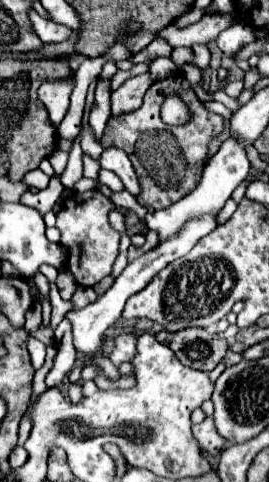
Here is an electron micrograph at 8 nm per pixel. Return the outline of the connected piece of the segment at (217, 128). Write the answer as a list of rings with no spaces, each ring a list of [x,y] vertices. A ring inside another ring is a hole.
[[[176,74],[166,80],[154,82],[148,88],[144,104],[138,110],[128,112],[126,116],[120,118],[110,118],[102,136],[102,146],[116,144],[128,154],[140,182],[140,194],[136,196],[138,204],[144,208],[150,206],[154,210],[160,210],[184,198],[198,186],[204,162],[208,160],[208,146],[212,138],[220,136],[222,132],[224,132],[224,118],[220,114],[208,112],[198,100],[198,96],[192,92],[184,74]],[[168,94],[178,94],[184,100],[190,112],[188,122],[180,126],[170,126],[162,122],[160,108]]]

